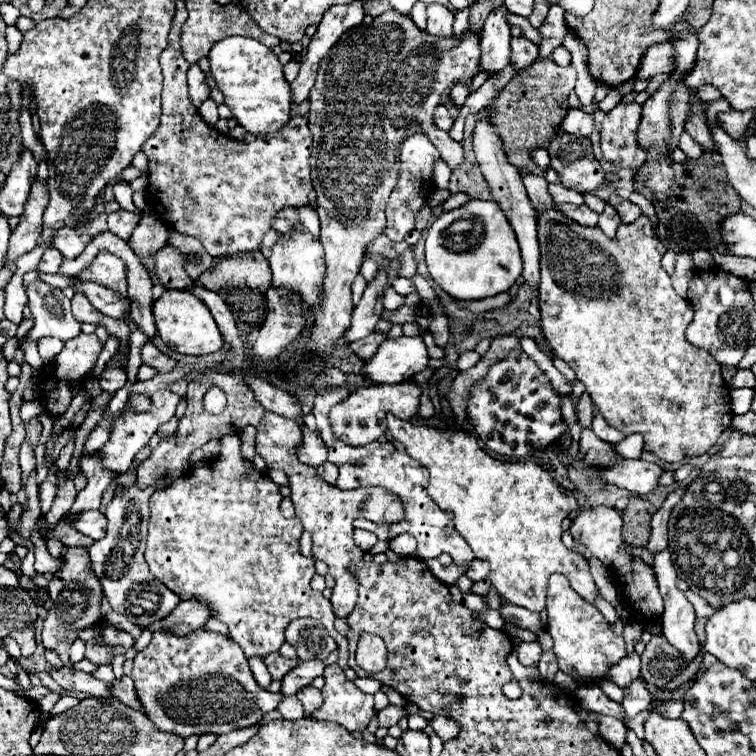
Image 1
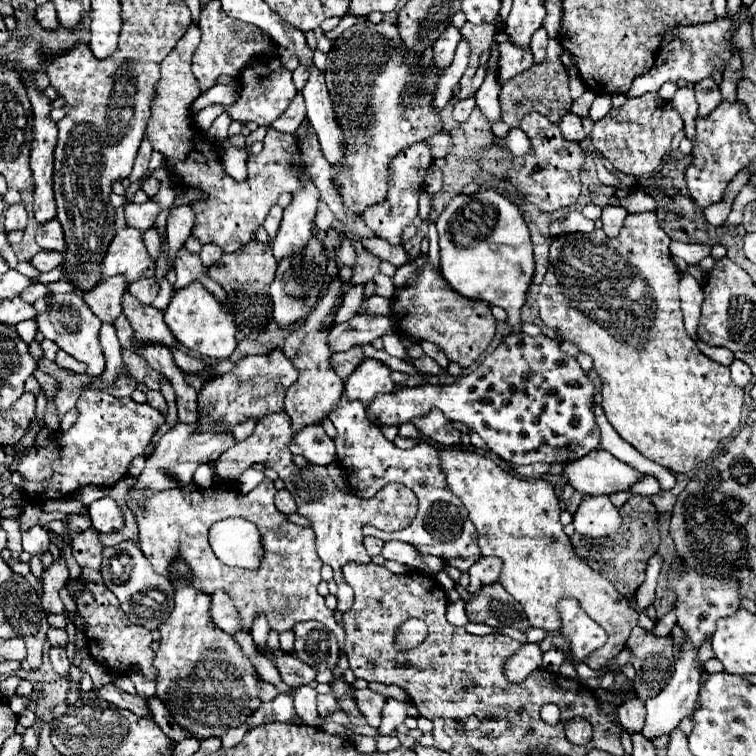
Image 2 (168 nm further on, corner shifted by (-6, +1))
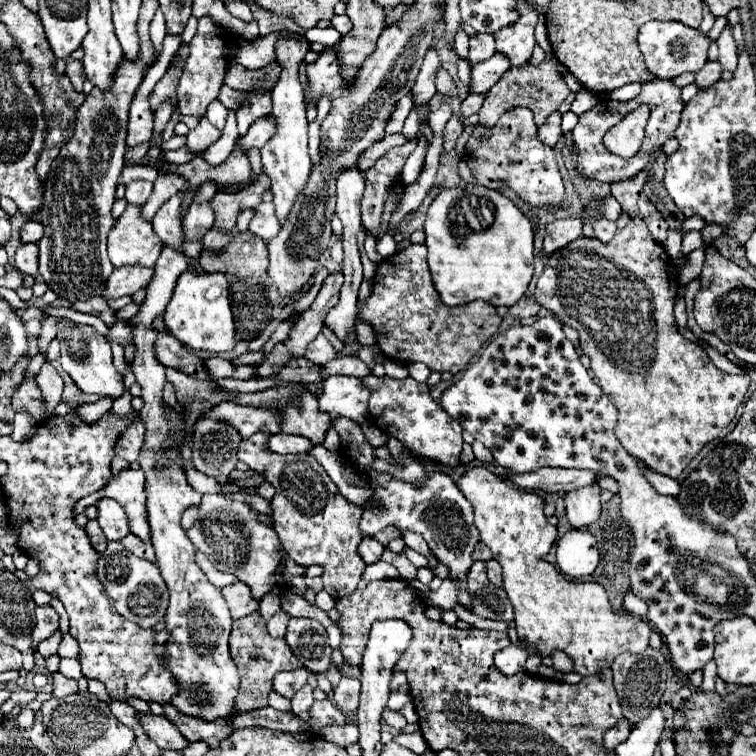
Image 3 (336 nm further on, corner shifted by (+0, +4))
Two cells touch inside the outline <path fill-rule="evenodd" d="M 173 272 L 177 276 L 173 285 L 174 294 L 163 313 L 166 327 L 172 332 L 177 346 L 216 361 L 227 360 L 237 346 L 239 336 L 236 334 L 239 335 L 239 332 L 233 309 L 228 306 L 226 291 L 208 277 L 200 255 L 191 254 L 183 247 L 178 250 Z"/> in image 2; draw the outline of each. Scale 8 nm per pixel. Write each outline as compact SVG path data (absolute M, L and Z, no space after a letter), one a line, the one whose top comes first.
M183 247L180 248L174 261L173 272L177 276L176 283L173 285L174 291L198 281L219 304L228 305L226 291L220 284L208 277L207 268L203 267L200 255L191 254Z
M198 281L173 293L172 300L163 313L166 327L172 332L177 346L216 361L227 360L233 354L239 339L239 336L236 336L239 332L233 309L228 305L219 304Z

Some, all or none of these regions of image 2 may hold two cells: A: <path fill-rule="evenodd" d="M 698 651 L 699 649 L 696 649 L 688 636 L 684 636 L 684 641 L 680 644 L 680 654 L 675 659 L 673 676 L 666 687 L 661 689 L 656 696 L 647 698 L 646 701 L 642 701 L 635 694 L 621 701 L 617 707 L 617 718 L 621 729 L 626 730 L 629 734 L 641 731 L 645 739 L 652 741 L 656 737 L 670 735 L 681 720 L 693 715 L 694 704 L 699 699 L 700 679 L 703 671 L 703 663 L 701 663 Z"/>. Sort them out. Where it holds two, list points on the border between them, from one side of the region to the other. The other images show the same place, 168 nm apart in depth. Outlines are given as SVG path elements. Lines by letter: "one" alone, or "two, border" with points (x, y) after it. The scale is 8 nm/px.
A: two, border (645, 701), (646, 713), (641, 731)

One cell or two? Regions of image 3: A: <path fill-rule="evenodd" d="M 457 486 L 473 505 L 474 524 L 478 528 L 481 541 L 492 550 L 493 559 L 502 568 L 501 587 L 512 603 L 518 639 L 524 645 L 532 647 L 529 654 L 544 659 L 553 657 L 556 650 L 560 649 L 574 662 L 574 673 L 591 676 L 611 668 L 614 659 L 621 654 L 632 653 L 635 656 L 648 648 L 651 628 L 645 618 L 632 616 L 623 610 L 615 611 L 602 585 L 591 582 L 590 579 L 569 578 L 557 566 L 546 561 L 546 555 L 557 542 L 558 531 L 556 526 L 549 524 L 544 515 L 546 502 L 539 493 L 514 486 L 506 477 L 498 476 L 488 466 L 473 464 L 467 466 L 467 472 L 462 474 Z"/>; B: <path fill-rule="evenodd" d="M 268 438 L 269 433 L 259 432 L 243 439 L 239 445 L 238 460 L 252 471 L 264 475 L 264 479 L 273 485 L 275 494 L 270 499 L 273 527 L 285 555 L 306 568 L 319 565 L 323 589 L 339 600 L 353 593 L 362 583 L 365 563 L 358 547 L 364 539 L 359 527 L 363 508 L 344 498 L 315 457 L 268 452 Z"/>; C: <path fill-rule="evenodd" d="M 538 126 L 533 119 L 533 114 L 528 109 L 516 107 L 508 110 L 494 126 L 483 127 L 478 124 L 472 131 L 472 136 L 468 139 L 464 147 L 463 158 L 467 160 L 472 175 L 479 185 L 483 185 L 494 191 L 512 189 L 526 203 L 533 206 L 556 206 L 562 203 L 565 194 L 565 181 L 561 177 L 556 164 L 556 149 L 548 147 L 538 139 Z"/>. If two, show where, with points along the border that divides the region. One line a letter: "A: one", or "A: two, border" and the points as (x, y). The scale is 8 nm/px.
A: one
B: one
C: one

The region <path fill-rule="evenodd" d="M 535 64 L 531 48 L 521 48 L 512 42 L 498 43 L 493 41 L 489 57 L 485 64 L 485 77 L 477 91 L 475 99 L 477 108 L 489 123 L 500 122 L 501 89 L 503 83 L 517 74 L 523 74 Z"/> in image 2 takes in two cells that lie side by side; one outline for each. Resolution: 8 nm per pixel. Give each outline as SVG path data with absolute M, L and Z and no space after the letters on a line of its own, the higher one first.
M493 41L485 64L485 77L483 77L480 88L475 91L477 108L482 111L482 116L489 123L502 120L501 89L503 81L498 74L498 62L500 60L499 45Z
M510 41L499 44L499 55L501 60L498 62L498 74L503 83L517 74L523 74L535 64L531 48L524 49Z

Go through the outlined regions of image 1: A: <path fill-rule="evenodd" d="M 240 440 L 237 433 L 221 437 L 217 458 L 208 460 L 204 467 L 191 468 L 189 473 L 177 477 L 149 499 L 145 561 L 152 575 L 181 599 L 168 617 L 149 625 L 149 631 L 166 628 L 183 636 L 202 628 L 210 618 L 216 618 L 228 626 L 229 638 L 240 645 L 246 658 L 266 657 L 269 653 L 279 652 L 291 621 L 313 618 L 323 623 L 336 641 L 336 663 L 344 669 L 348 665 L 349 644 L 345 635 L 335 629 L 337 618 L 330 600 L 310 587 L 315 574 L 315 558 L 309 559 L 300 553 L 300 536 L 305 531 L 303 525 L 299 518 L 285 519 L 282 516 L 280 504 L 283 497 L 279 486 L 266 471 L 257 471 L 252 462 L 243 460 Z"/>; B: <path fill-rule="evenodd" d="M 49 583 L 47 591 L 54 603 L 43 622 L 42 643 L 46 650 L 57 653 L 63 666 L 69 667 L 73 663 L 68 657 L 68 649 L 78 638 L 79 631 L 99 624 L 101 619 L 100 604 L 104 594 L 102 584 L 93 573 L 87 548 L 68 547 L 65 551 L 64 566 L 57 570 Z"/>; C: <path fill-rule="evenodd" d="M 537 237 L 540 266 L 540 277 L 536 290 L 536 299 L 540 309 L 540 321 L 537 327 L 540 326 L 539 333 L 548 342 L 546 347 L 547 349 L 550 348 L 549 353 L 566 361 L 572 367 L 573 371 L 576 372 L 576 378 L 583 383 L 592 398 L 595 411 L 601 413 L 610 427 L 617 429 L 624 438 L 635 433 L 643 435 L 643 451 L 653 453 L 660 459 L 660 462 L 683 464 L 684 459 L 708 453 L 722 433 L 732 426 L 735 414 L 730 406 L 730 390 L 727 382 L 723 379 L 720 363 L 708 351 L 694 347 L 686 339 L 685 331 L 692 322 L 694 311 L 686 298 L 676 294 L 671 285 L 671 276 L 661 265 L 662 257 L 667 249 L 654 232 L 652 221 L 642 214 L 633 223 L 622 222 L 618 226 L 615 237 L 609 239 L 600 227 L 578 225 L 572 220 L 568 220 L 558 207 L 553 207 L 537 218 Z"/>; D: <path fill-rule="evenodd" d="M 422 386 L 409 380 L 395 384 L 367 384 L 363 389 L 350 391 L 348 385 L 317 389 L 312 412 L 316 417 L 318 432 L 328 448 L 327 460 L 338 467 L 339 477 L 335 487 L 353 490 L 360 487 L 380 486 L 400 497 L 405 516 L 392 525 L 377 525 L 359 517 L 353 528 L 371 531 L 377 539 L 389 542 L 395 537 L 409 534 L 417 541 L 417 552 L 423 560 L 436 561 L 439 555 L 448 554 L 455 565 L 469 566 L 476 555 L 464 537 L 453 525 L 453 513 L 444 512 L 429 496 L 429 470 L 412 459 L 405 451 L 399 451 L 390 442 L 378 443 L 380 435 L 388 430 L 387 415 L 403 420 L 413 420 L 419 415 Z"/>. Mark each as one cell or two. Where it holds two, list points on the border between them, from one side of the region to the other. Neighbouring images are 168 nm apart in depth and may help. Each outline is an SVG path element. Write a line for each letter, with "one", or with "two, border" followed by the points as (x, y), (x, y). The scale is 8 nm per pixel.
A: two, border (181, 600), (188, 598), (203, 599), (210, 607), (213, 617)
B: one
C: one
D: two, border (350, 391), (329, 410), (328, 422), (332, 432), (347, 444), (363, 445), (376, 440)

